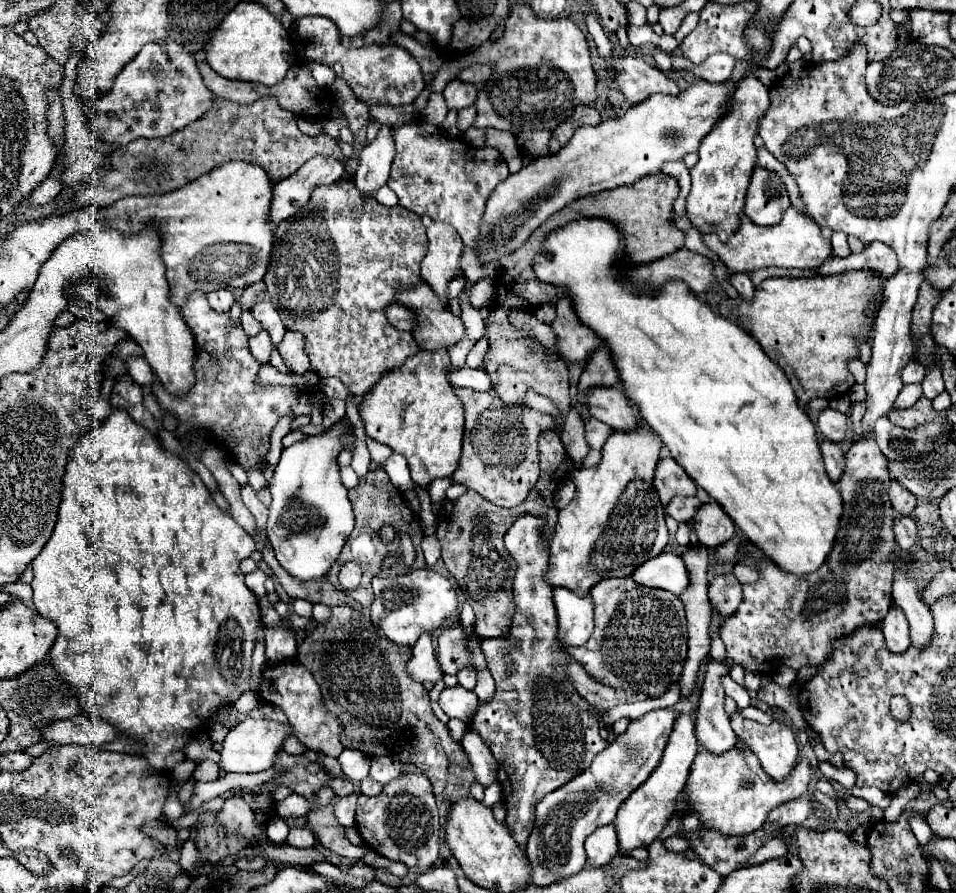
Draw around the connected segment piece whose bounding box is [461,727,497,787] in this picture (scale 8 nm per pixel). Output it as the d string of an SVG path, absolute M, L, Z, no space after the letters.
M471 727L465 729L465 737L463 737L461 745L463 745L463 751L471 759L477 781L483 787L491 785L497 779L497 763L493 759L493 753L489 751L489 747L483 743L483 739Z

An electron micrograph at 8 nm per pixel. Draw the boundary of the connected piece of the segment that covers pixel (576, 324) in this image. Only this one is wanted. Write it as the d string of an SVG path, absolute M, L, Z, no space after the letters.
M563 295L557 301L555 309L557 317L551 327L557 333L557 353L561 353L561 357L565 357L567 361L583 361L591 351L601 345L601 337L579 321L573 311L571 297Z

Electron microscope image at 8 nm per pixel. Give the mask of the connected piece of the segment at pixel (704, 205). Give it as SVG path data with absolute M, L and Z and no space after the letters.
M749 73L739 81L735 99L729 101L729 113L717 123L717 127L701 141L699 161L691 169L693 187L687 195L687 217L699 233L717 233L723 243L739 229L739 215L745 207L745 195L751 179L751 171L757 165L757 153L753 137L757 125L769 107L769 89Z

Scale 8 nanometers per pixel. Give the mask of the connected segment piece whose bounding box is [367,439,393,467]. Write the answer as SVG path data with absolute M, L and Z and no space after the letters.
M367 439L367 447L369 447L369 451L371 451L371 457L373 457L375 461L379 461L381 467L385 465L385 459L393 453L389 447L385 447L385 445L381 445L381 443L373 441L373 439Z

